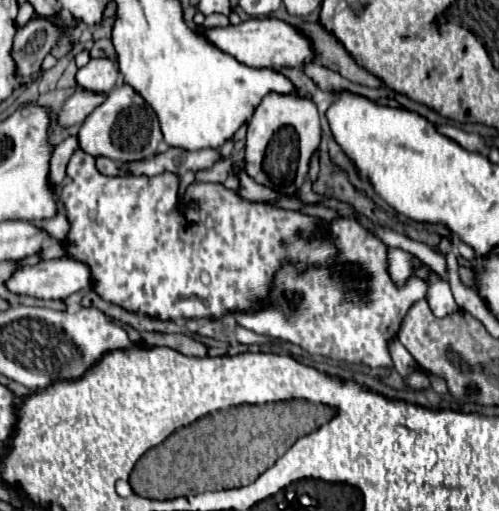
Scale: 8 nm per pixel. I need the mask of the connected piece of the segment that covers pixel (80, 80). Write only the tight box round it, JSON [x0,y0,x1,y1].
[75,59,117,93]

